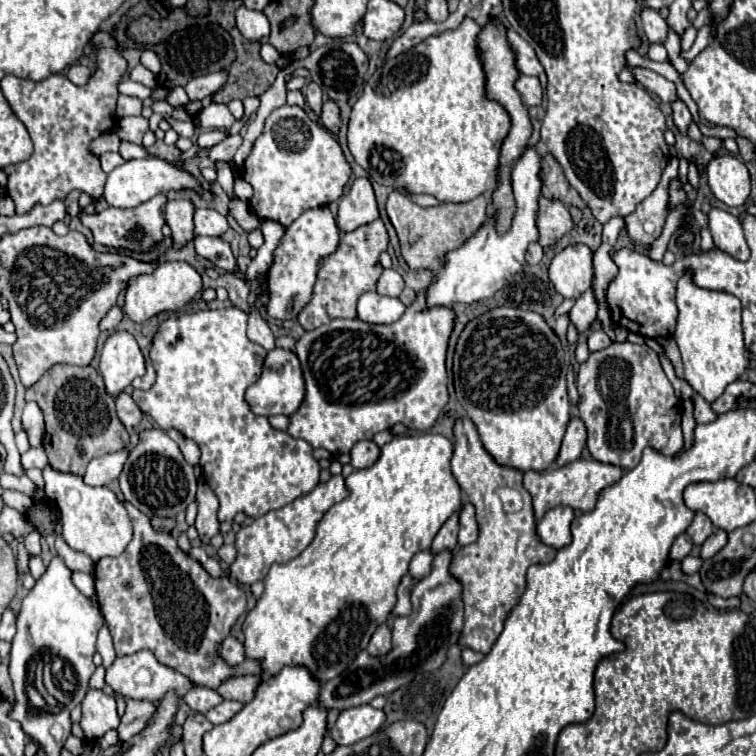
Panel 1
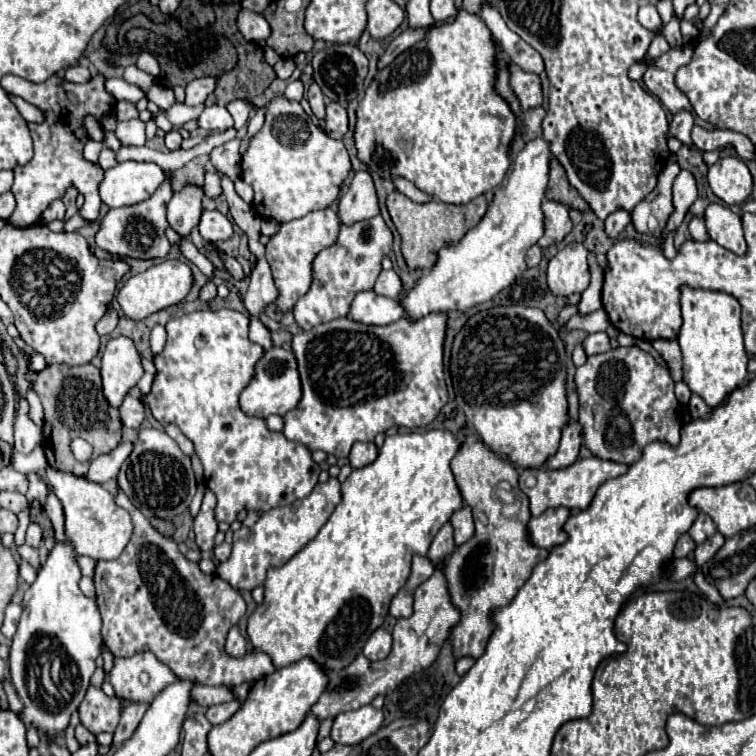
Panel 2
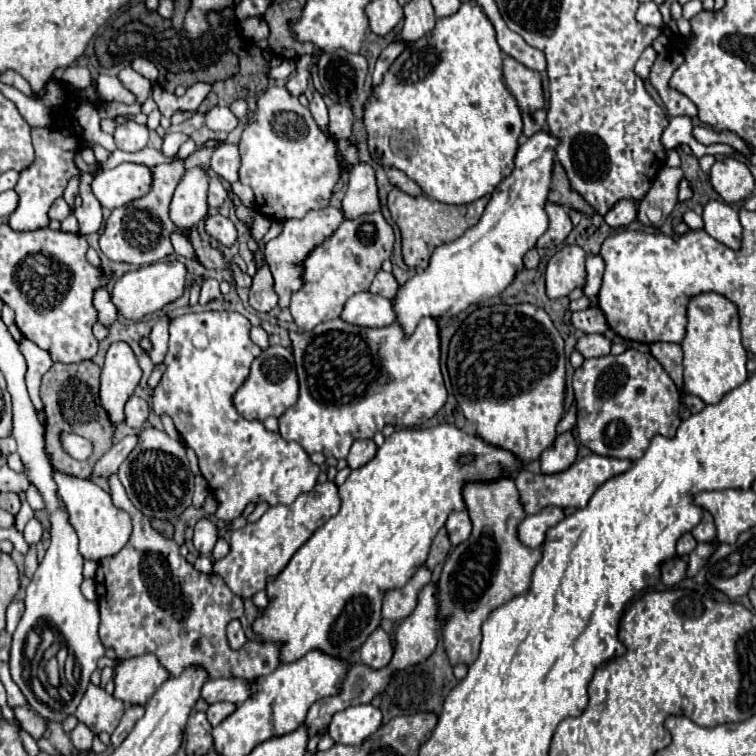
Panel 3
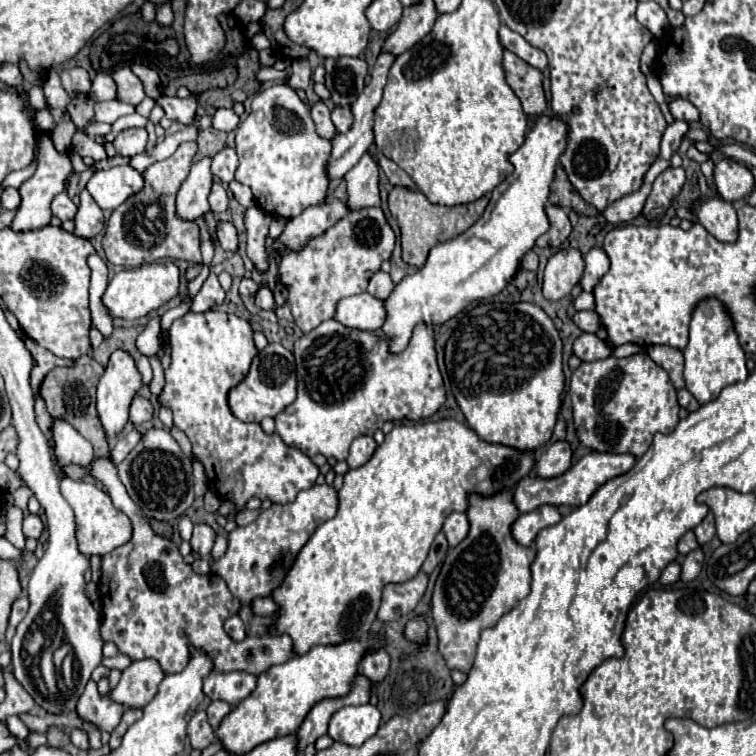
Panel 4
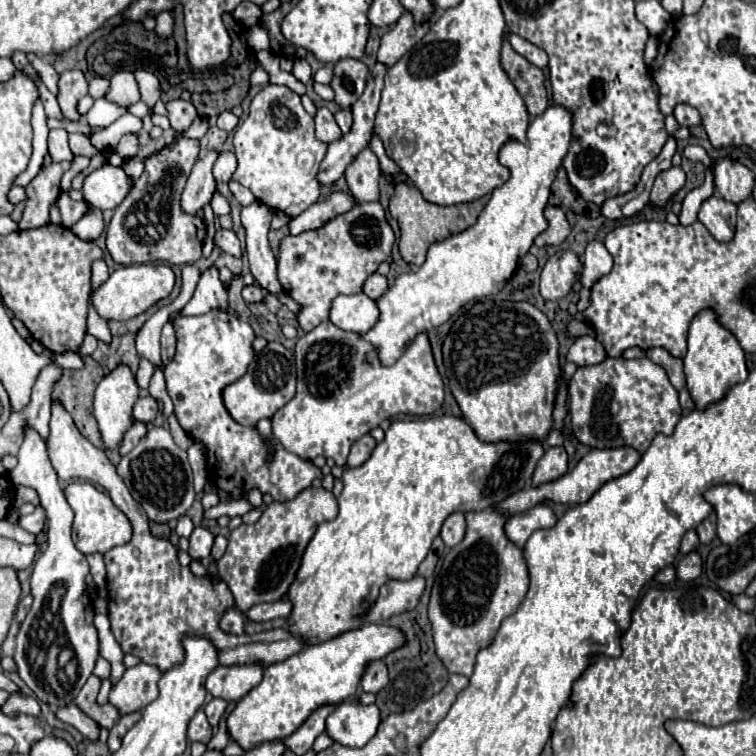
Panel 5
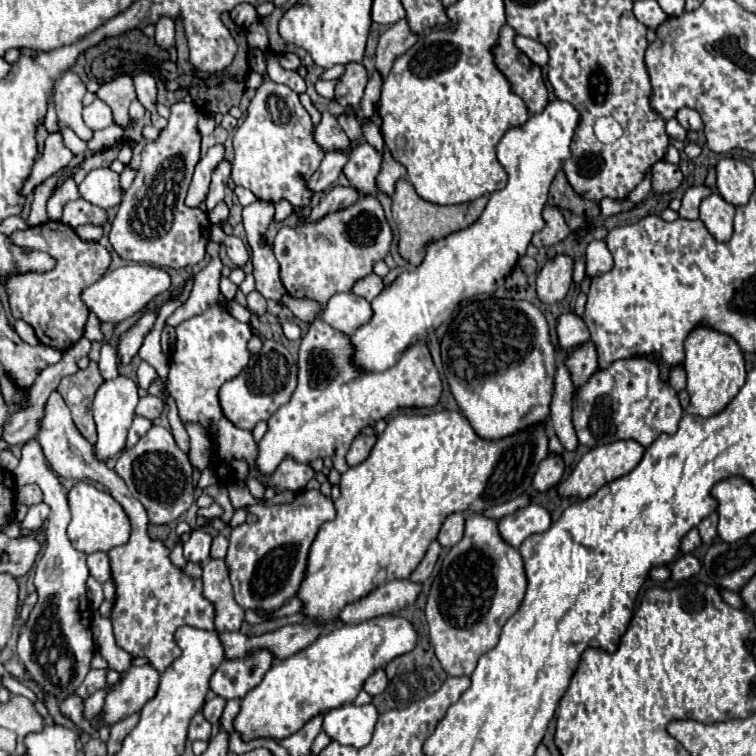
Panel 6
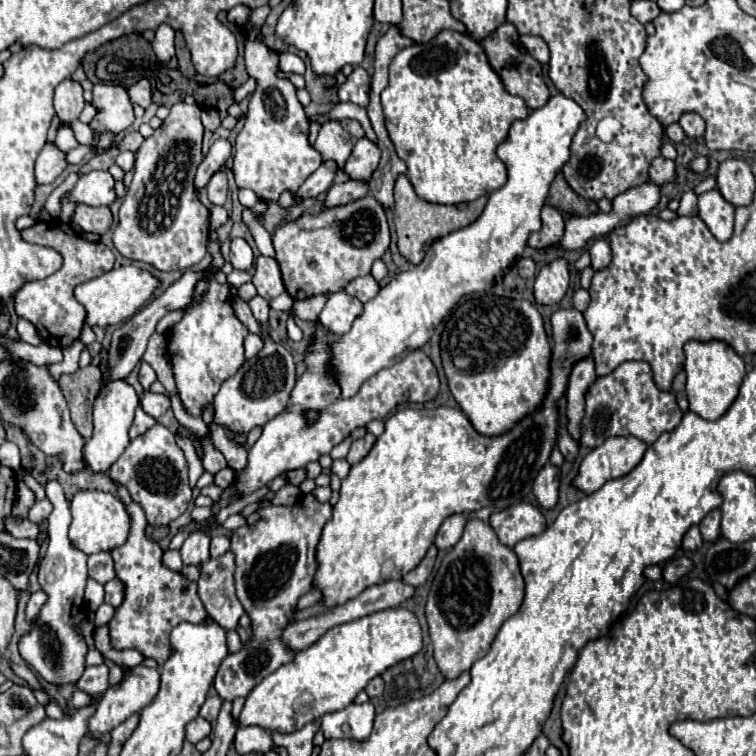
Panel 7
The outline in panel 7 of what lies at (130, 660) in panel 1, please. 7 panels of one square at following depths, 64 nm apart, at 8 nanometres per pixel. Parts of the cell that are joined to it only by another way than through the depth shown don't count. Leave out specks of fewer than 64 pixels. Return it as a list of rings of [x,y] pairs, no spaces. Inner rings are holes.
[[[136,666],[124,674],[124,680],[118,686],[108,688],[108,692],[102,696],[102,700],[96,706],[94,716],[88,720],[88,734],[94,738],[94,734],[106,734],[112,732],[120,722],[124,722],[128,716],[140,712],[144,706],[148,706],[160,688],[160,674],[154,668],[148,666]]]

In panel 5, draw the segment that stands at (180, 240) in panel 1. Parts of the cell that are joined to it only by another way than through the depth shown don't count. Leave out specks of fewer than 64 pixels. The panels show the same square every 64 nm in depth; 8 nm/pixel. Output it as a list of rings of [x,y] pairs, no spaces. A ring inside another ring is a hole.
[[[208,152],[204,158],[200,158],[194,164],[192,174],[190,174],[184,194],[182,194],[182,208],[188,214],[200,212],[212,200],[212,194],[216,190],[216,184],[212,178],[212,166],[214,166],[216,158],[218,158],[218,152]]]

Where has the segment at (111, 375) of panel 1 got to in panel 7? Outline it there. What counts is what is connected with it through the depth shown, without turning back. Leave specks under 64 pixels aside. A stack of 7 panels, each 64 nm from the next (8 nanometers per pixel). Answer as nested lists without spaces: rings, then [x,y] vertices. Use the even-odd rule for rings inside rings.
[[[124,380],[112,382],[100,392],[100,396],[94,402],[94,432],[84,442],[84,448],[82,448],[82,460],[90,474],[106,474],[108,468],[128,448],[128,444],[130,444],[128,430],[134,420],[136,406],[138,406],[138,396],[136,396],[134,388]]]

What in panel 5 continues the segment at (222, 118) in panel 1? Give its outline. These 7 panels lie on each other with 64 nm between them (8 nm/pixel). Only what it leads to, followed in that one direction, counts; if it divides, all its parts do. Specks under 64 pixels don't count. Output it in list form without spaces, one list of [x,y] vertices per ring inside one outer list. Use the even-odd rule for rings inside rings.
[[[222,112],[220,118],[218,118],[218,126],[220,126],[222,130],[232,132],[232,130],[236,128],[236,124],[238,124],[238,118],[236,118],[232,112]]]

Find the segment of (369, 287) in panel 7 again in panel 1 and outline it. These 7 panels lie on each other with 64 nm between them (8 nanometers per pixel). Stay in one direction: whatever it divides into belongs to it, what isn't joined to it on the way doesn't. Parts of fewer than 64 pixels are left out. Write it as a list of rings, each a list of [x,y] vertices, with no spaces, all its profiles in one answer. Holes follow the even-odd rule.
[[[384,270],[380,280],[378,280],[376,292],[384,294],[384,296],[400,296],[402,288],[404,288],[402,276],[396,270]]]

